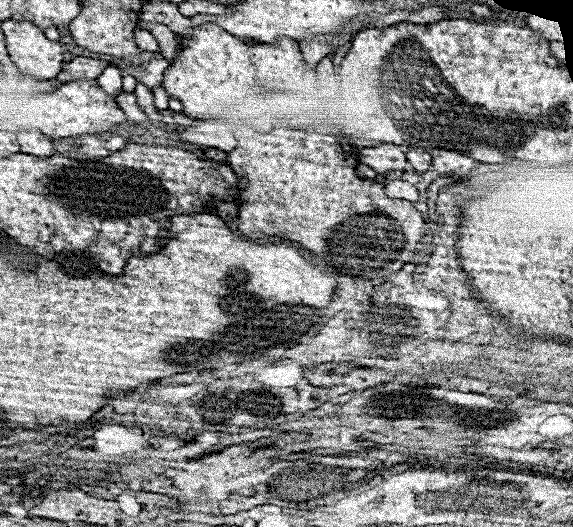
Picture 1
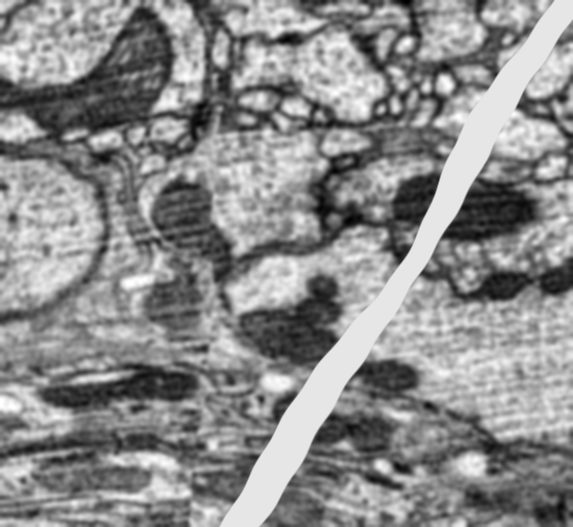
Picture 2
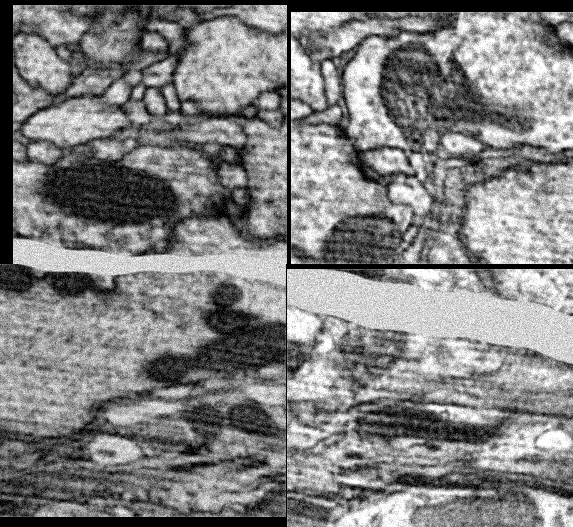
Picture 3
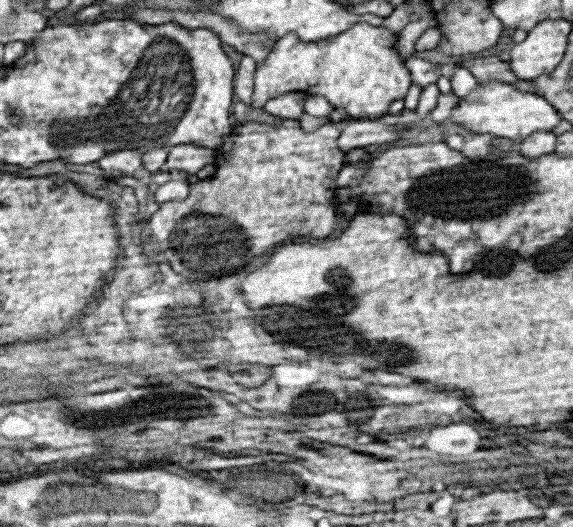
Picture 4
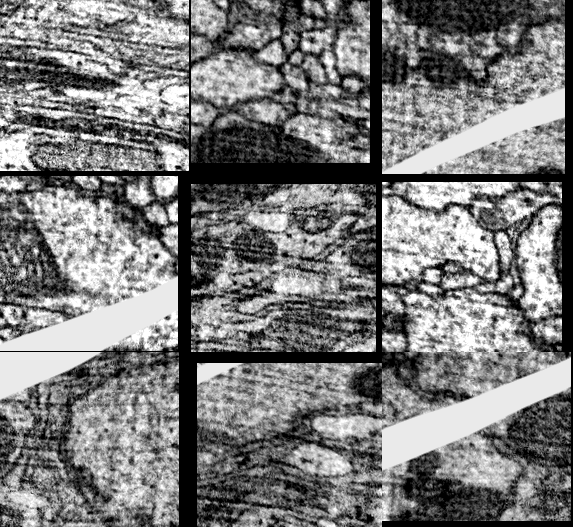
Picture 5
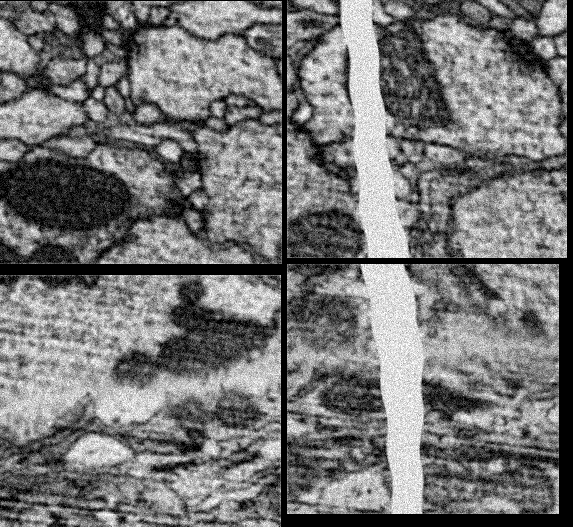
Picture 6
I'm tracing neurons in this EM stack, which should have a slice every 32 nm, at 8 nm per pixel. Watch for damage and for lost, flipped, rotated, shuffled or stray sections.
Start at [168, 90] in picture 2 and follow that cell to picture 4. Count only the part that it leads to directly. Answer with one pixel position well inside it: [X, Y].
[83, 91]

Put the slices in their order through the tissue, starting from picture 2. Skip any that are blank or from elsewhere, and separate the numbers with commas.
2, 1, 4, 3, 5, 6

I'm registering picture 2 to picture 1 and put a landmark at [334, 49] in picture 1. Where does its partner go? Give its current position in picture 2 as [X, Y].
[212, 17]

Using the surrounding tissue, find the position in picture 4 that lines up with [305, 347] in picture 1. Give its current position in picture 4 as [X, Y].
[267, 347]

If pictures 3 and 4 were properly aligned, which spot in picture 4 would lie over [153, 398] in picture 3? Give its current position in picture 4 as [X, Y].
[413, 385]

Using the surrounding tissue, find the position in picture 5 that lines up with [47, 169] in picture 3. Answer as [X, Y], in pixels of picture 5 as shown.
[205, 132]

